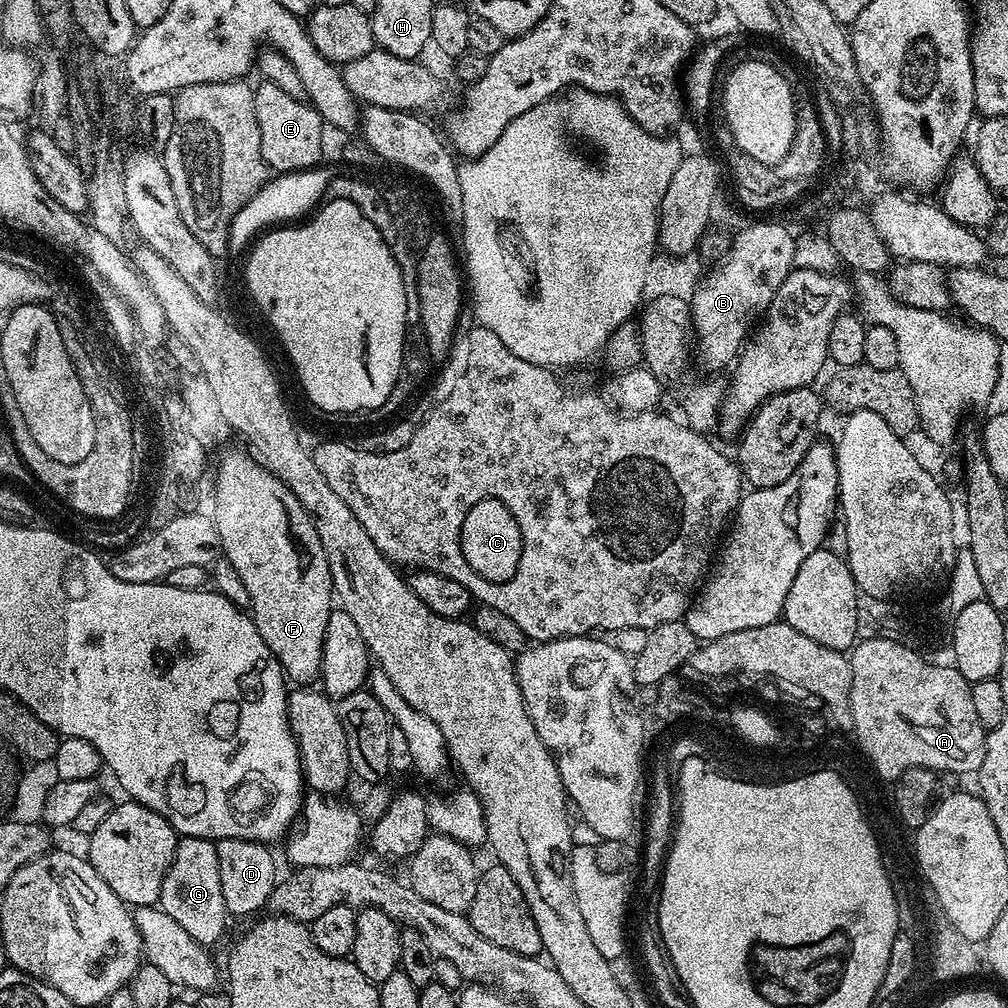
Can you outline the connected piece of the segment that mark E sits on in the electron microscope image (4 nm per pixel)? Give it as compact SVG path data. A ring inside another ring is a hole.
M267 82L257 83L254 88L254 118L258 118L258 134L262 134L262 158L268 163L273 173L301 172L304 169L314 169L321 163L320 151L324 148L324 119L318 114L307 99L290 98L278 86Z

